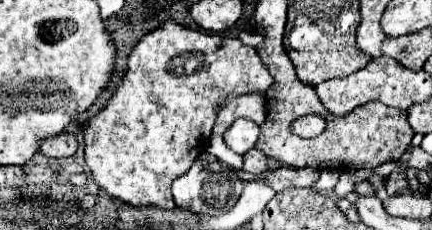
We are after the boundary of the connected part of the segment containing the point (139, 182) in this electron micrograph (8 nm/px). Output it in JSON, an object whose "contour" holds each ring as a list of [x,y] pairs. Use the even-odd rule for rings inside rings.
{"contour":[[[165,22],[139,40],[129,56],[127,74],[111,96],[107,106],[85,124],[85,162],[93,172],[93,180],[109,196],[119,198],[135,208],[155,204],[157,208],[175,208],[171,198],[171,182],[185,174],[193,158],[203,154],[215,124],[215,106],[221,98],[261,92],[273,84],[273,76],[261,62],[257,48],[245,46],[239,38],[205,34],[201,30],[183,28]]]}

